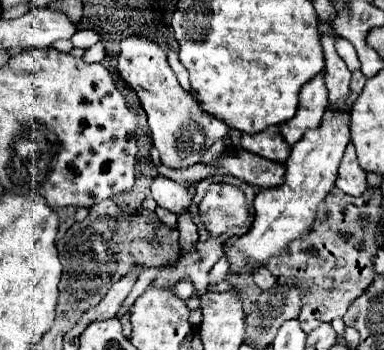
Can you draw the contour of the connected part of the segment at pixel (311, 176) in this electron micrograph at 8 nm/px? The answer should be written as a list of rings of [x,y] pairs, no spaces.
[[[356,70],[352,72],[350,82],[350,96],[346,98],[344,106],[328,106],[324,112],[324,118],[318,128],[308,130],[304,138],[292,146],[292,154],[286,160],[286,180],[278,188],[260,190],[254,200],[256,216],[250,232],[238,240],[232,240],[226,246],[226,256],[230,258],[230,268],[254,272],[256,268],[248,264],[248,258],[254,258],[258,262],[268,262],[278,252],[286,250],[288,242],[302,238],[310,226],[314,224],[316,208],[326,198],[326,194],[334,188],[334,182],[338,178],[338,164],[344,156],[344,150],[350,142],[350,108],[352,102],[362,92],[362,86],[366,82],[366,76]]]

